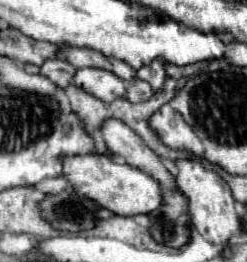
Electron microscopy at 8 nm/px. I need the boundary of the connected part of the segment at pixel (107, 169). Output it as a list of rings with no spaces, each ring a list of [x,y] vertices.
[[[88,153],[88,155],[74,155],[74,157],[60,157],[62,161],[62,177],[68,181],[68,185],[78,193],[84,195],[86,199],[96,201],[100,207],[110,209],[116,215],[140,215],[140,213],[150,213],[154,211],[160,201],[162,193],[160,187],[152,177],[142,173],[140,169],[132,169],[130,165],[124,165],[118,157],[106,157],[98,153]]]

